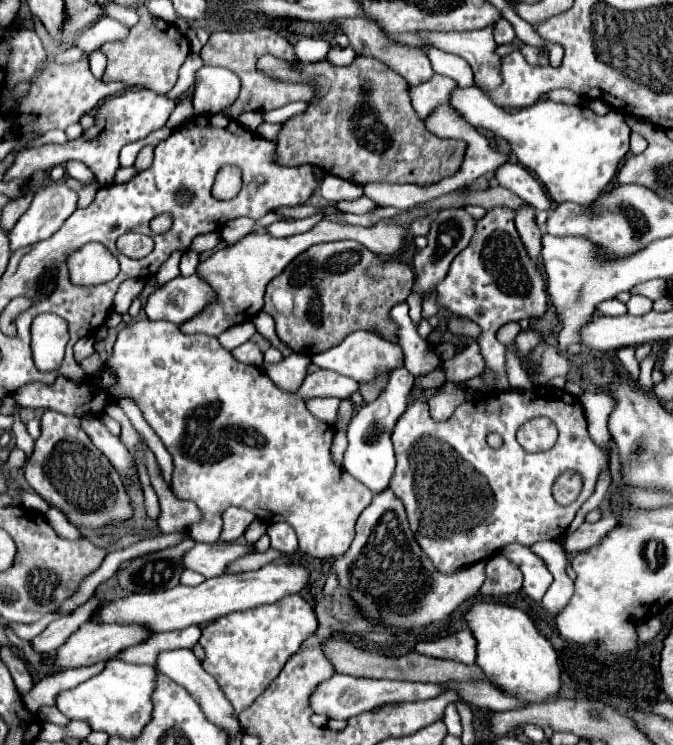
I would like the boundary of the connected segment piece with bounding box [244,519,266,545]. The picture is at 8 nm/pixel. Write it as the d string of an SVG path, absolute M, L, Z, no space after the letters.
M256 519L256 523L252 523L252 527L248 527L248 531L244 533L244 537L246 537L248 543L254 545L264 535L264 531L266 531L266 525L260 519Z

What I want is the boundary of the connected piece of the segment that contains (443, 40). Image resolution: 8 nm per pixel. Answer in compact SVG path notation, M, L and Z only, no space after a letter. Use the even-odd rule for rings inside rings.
M488 25L480 31L466 31L466 33L452 33L452 35L428 35L418 33L420 37L426 37L434 47L456 53L464 57L472 71L474 71L474 85L480 91L494 91L502 85L500 77L500 55L496 55L496 41L492 37L493 25Z

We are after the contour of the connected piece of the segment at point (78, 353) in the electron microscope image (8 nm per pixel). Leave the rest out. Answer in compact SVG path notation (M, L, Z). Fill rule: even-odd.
M93 336L83 337L74 345L74 358L76 361L86 359L95 352L95 341Z

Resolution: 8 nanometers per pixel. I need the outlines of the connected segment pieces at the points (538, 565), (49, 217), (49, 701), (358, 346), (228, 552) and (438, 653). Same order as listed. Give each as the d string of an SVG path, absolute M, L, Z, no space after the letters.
M512 543L508 547L502 547L498 555L506 557L510 563L518 565L522 575L524 575L524 587L522 591L532 597L534 601L542 601L544 593L548 591L552 583L552 573L546 569L542 559L530 551L530 547L522 547L518 543Z
M64 181L46 185L34 195L28 211L18 219L10 231L10 251L28 247L32 243L52 237L64 221L74 213L78 195L64 185Z
M94 663L90 667L78 667L78 669L66 669L66 671L60 671L56 675L50 675L50 677L44 677L42 681L38 681L34 687L32 687L32 693L24 695L22 697L22 703L24 707L30 711L30 713L36 713L40 707L46 707L46 705L56 705L56 695L60 695L62 691L66 689L72 689L76 685L80 685L82 681L90 679L92 675L98 673L98 669L102 669L106 663Z
M354 331L340 345L336 345L336 347L324 351L324 353L314 355L312 363L320 365L324 369L332 369L332 371L336 371L340 375L352 377L358 383L372 383L376 377L392 373L392 371L404 367L404 353L402 353L402 349L398 345L388 343L388 341L368 333L368 331Z
M196 543L188 555L184 555L184 565L200 575L218 577L222 575L228 565L248 553L254 553L256 547L240 545L240 543Z
M460 631L448 637L438 637L430 641L420 641L416 645L418 653L424 653L428 657L438 657L438 659L454 659L462 661L466 665L474 665L476 659L476 639L472 631Z

